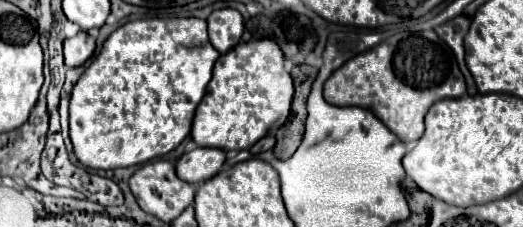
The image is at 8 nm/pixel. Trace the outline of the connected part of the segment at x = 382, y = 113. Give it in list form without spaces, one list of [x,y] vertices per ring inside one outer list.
[[[418,31],[418,33],[398,33],[388,41],[352,57],[334,75],[324,83],[324,99],[336,107],[362,107],[372,111],[378,119],[386,123],[386,127],[398,135],[400,141],[416,141],[424,133],[424,115],[432,103],[446,97],[462,97],[466,95],[466,81],[458,69],[458,63],[452,55],[452,49],[434,33],[434,31]]]

